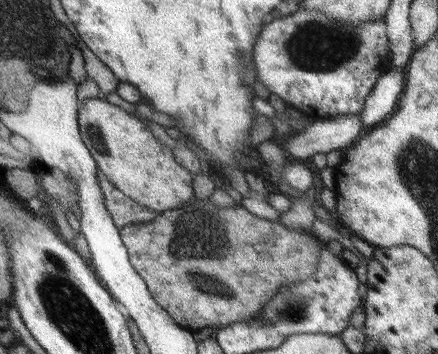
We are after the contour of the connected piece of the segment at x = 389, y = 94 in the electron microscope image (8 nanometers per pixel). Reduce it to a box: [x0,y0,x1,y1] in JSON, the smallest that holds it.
[358,68,405,130]

